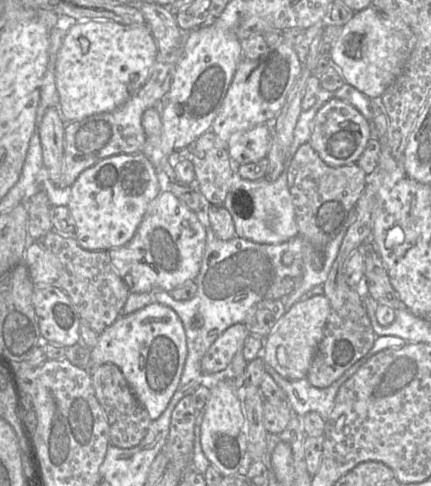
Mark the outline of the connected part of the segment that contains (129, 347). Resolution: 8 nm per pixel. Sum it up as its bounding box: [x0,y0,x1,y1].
[91,301,186,420]

